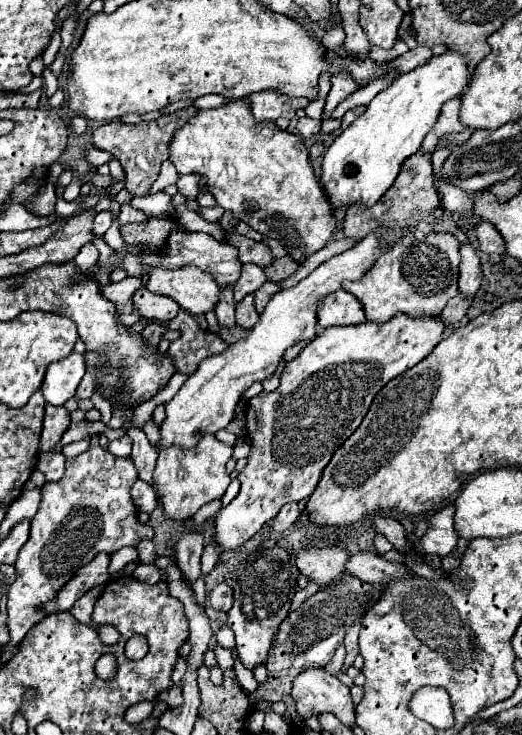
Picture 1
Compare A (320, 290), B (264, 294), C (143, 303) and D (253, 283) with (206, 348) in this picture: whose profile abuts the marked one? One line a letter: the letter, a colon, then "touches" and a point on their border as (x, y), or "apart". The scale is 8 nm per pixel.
A: touches (206, 358)
B: apart
C: touches (172, 318)
D: apart

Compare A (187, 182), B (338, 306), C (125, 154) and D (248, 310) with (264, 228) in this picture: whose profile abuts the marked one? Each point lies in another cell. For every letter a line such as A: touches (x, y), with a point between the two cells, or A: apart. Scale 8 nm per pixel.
A: touches (190, 173)
B: apart
C: touches (175, 130)
D: apart

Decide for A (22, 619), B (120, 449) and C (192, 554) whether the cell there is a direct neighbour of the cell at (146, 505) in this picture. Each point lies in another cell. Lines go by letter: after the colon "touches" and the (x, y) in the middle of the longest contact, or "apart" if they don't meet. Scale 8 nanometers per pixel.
A: touches (131, 495)
B: apart
C: apart

